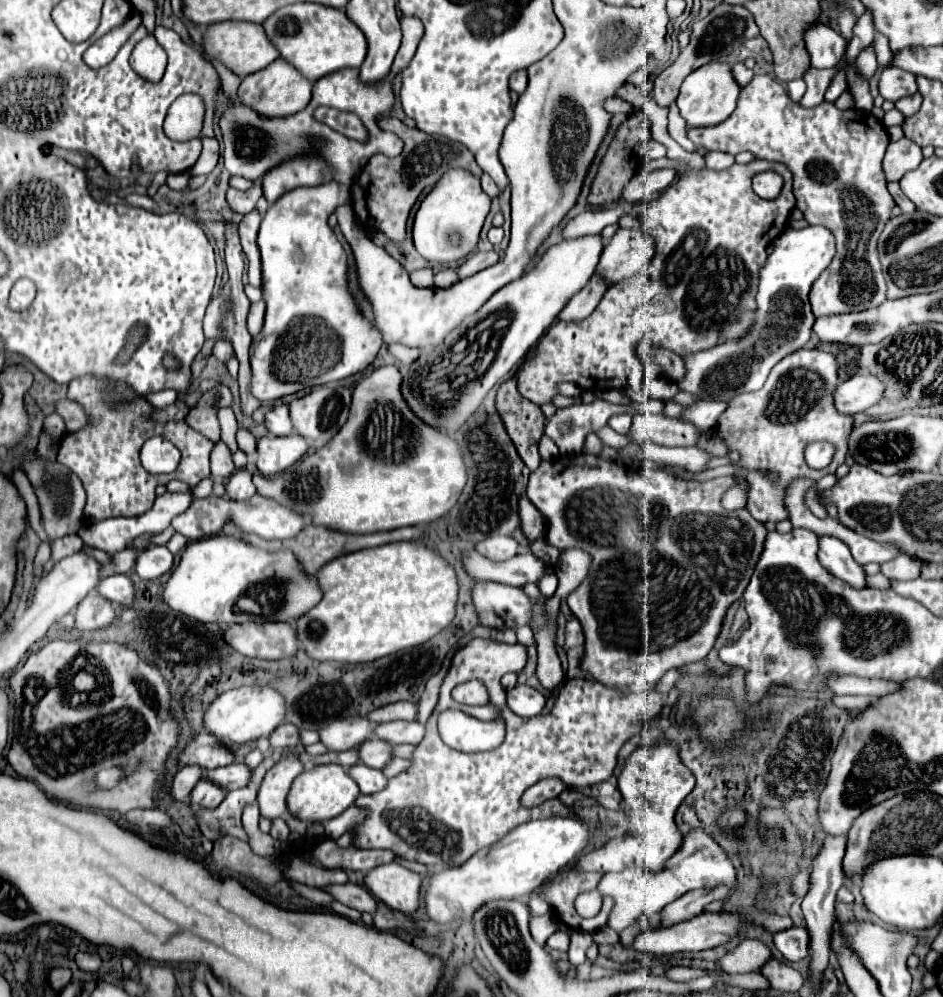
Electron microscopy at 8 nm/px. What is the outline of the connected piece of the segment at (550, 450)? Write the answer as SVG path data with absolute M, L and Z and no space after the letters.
M542 434L542 438L540 438L540 454L542 454L544 460L554 460L554 458L558 458L558 446L556 446L554 440L548 438L546 434Z

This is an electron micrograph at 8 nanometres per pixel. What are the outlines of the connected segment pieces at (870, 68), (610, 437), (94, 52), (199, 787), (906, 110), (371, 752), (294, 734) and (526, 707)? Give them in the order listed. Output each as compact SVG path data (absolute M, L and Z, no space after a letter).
M868 46L868 48L864 48L864 50L858 54L858 58L856 58L856 66L858 66L858 72L860 72L862 76L866 76L868 80L872 78L872 74L874 74L876 68L878 68L874 46Z
M608 426L600 428L600 430L598 430L598 436L600 436L610 448L616 448L616 450L620 450L620 448L624 448L624 446L630 444L630 438L628 438L628 436L620 436L618 432L610 430Z
M132 14L132 18L126 22L126 26L122 26L118 30L112 30L110 34L102 36L100 40L96 40L84 52L84 62L90 68L102 68L102 66L106 66L116 56L116 52L122 48L122 42L126 42L128 36L130 36L130 32L136 30L138 26L140 26L140 16Z
M202 778L190 794L190 804L198 804L202 808L216 808L226 798L226 790L208 778Z
M918 92L912 94L912 96L900 98L900 100L896 102L896 108L898 108L904 116L912 116L912 114L916 114L916 112L920 110L920 106L922 106L922 96L920 96Z
M380 738L366 740L358 750L360 750L360 762L370 768L378 768L378 770L386 768L390 764L390 760L394 758L392 744L382 742Z
M284 722L270 734L272 748L296 748L300 744L300 728Z
M516 684L512 690L508 690L508 706L518 716L536 716L544 708L544 696L530 686Z

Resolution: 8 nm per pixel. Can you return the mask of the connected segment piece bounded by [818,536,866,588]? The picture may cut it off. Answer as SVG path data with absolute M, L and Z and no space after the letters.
M818 536L818 560L820 564L832 572L834 576L838 576L844 582L850 582L850 586L854 588L864 588L864 570L862 566L858 566L858 562L854 562L850 548L844 542L838 542L838 538L834 536Z

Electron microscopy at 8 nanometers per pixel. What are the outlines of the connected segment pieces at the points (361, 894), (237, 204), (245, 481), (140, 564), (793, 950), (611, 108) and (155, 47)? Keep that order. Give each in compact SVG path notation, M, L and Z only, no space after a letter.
M334 884L334 886L326 886L326 892L330 892L338 902L358 910L358 912L368 912L374 914L378 912L378 900L364 888L358 884Z
M256 180L254 182L254 186L250 188L250 190L246 190L246 192L240 192L240 190L234 190L234 188L230 188L228 192L226 192L226 202L228 202L228 206L234 210L234 212L238 212L238 214L248 214L248 212L252 212L254 210L254 206L256 206L256 200L262 196L262 188L260 188L260 180Z
M248 470L234 472L226 484L226 494L230 500L236 500L236 502L252 498L256 494L256 488L252 484L252 474Z
M154 546L138 554L134 570L142 580L158 580L166 572L170 572L172 564L174 556L170 554L170 550L166 546Z
M792 926L774 934L774 946L782 952L788 962L798 962L808 956L808 930Z
M618 96L606 100L606 102L604 102L604 108L606 108L610 114L620 114L620 112L622 112L622 114L630 116L632 112L636 112L636 106L628 104L626 100L622 100L622 98L618 98Z
M148 32L148 36L136 44L130 56L130 66L138 76L148 82L156 84L162 80L166 72L166 52L156 42L154 34Z

